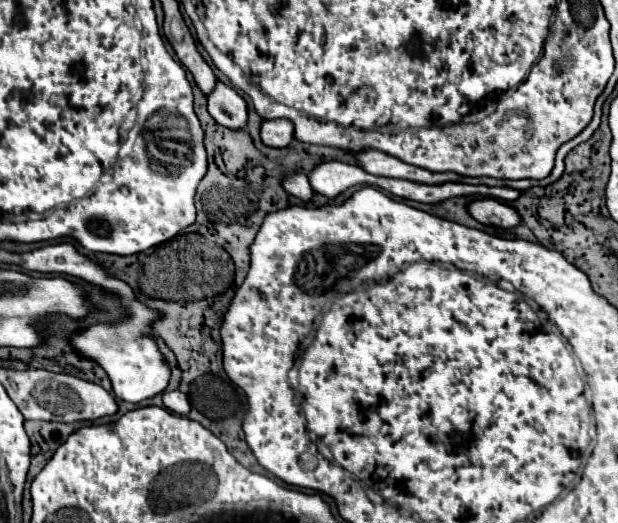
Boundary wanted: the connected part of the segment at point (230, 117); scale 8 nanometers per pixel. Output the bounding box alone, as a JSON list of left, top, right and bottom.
[208,81,248,129]

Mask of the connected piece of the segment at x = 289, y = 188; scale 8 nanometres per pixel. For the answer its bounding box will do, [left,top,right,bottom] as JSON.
[282,173,312,201]

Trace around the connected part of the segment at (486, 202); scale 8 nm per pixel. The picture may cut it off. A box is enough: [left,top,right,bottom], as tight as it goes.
[466,199,520,229]

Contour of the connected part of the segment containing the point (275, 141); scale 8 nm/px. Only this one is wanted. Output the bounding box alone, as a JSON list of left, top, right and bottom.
[260,119,294,147]

